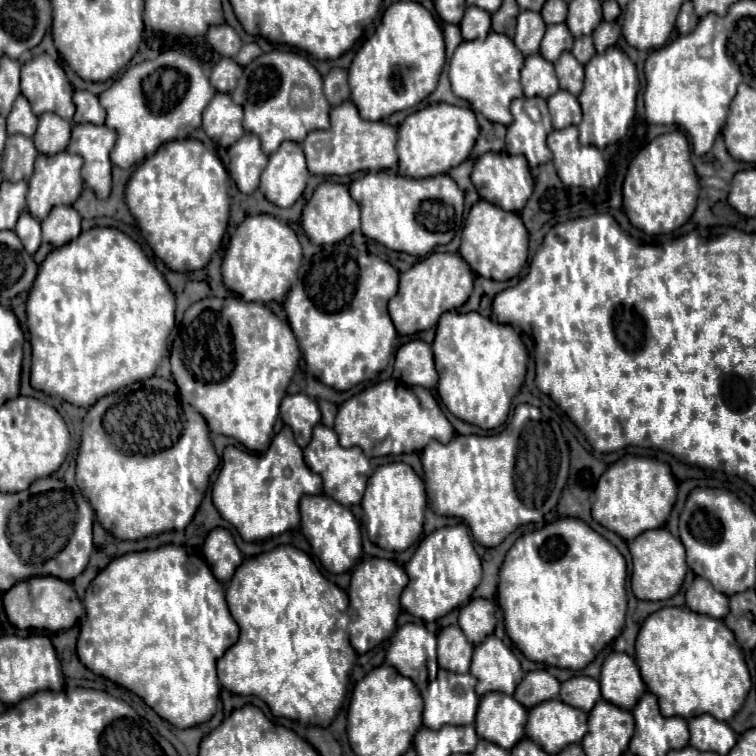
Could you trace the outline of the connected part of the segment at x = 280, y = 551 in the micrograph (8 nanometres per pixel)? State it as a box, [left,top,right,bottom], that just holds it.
[218,546,356,726]

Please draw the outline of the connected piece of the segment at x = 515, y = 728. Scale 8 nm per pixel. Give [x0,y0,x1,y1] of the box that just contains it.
[476,692,528,750]

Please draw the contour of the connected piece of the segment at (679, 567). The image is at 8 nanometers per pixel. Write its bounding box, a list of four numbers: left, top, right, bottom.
[630,528,688,600]

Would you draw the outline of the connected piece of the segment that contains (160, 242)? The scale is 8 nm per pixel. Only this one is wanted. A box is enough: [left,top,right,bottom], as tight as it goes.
[126,140,230,272]

